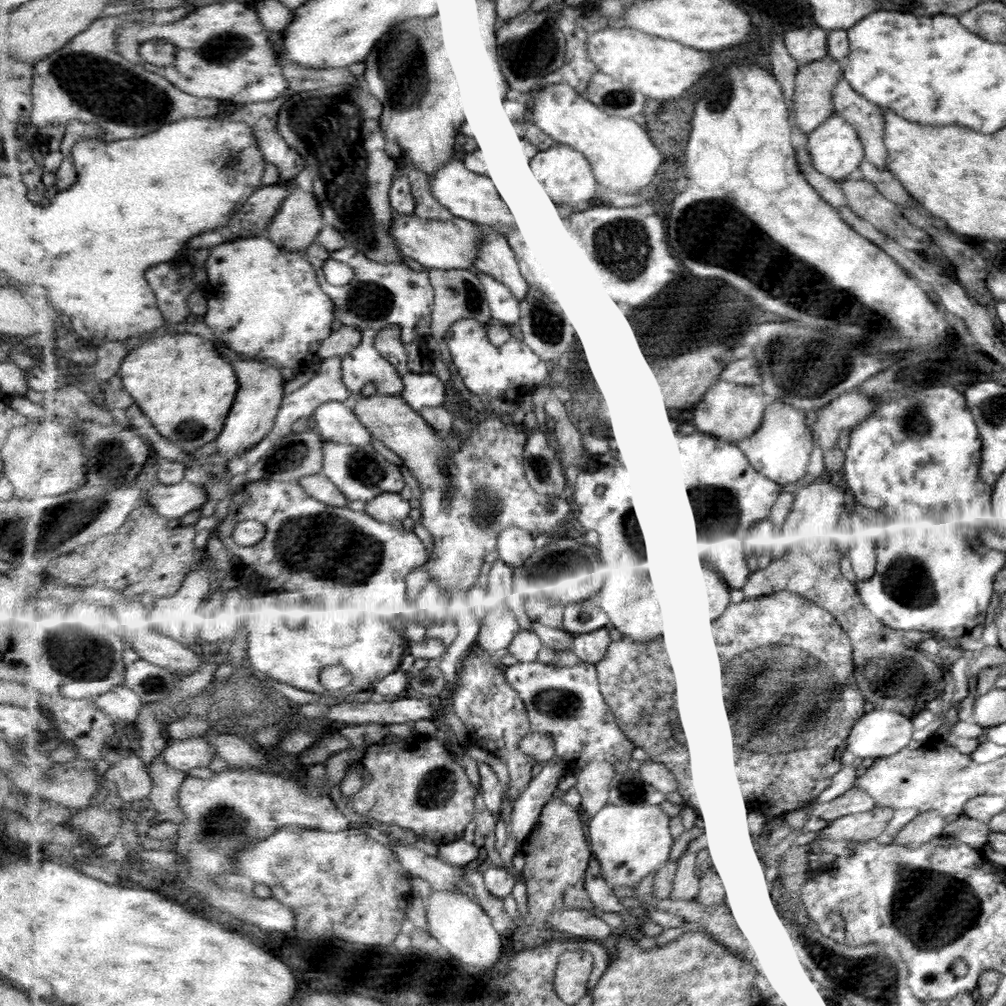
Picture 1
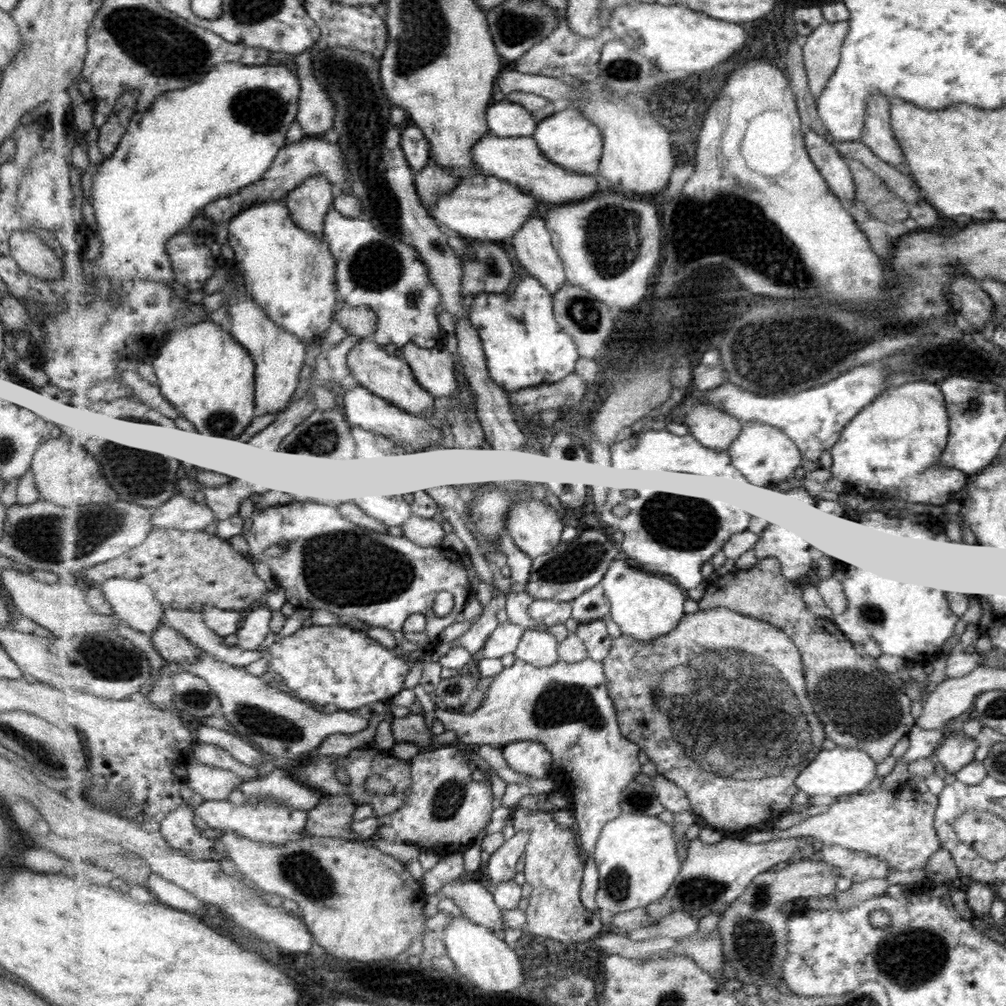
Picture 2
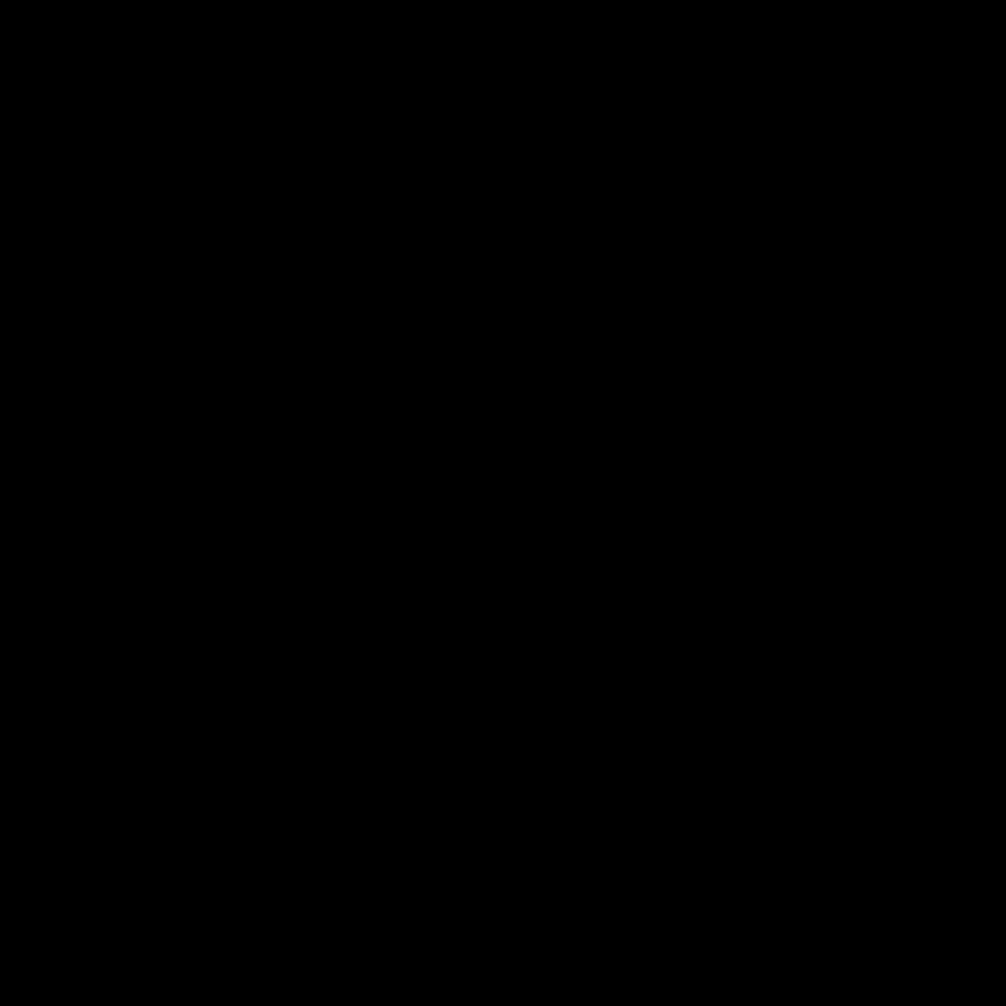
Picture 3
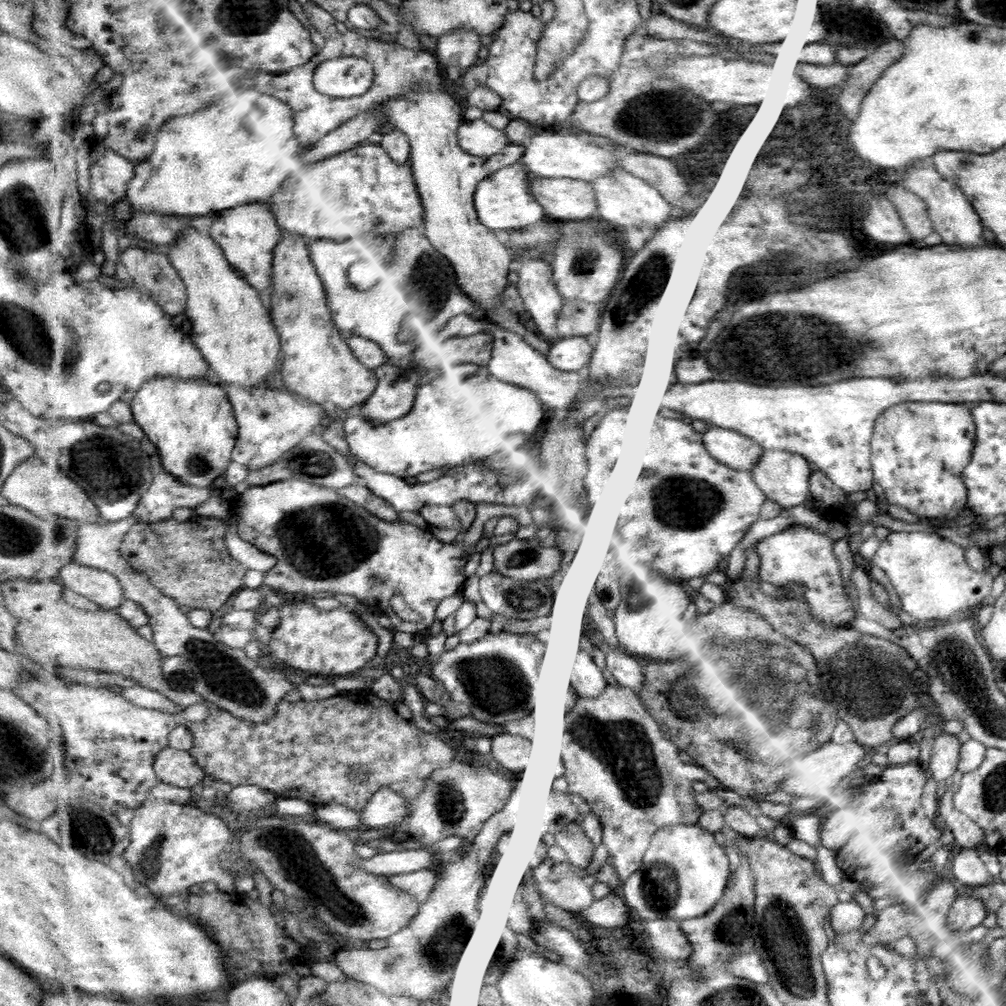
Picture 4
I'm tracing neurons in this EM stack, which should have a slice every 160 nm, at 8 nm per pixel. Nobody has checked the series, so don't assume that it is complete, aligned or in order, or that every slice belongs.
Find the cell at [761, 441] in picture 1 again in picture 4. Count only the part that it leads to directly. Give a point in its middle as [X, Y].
[784, 477]

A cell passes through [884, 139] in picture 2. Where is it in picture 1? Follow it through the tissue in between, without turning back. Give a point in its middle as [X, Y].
[869, 120]

